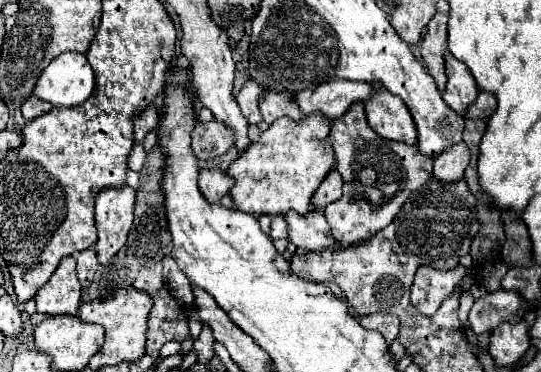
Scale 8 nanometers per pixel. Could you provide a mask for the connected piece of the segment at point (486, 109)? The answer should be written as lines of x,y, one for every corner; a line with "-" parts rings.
480,92
478,94
478,100
474,102
474,106
470,108
470,112
468,112
468,116
466,118
480,118
480,120
484,120
484,118
490,118
490,114
494,114
494,110
496,110
496,96
494,94
490,94
490,92

